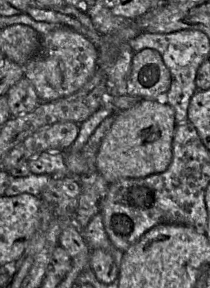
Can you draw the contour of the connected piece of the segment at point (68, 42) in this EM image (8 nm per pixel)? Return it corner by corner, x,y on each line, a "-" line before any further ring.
61,26
41,36
37,53
24,67
24,76
32,83
41,102
56,101
78,92
98,68
98,48
86,36

